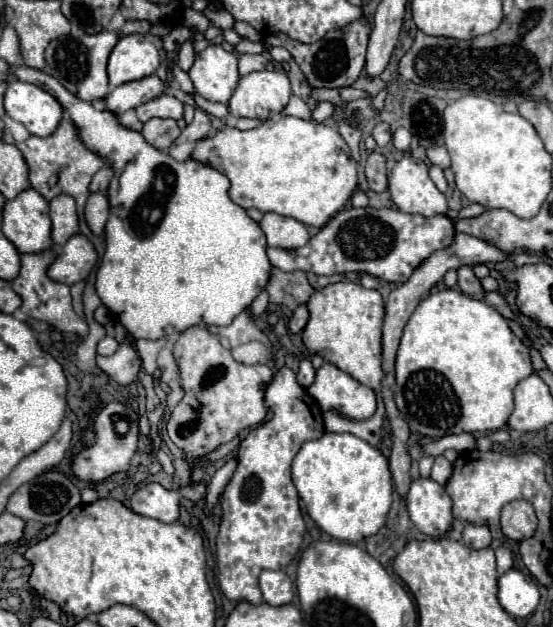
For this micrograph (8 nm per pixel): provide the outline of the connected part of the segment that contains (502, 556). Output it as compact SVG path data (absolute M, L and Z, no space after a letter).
M499 546L499 548L495 550L495 556L497 556L497 572L499 572L499 574L507 572L507 570L511 568L511 564L513 564L511 550L506 546Z

